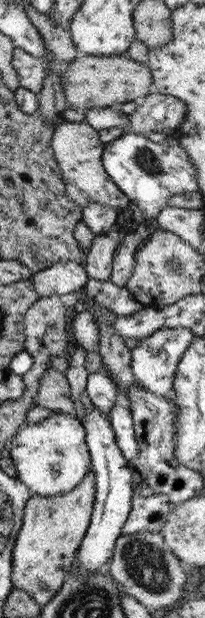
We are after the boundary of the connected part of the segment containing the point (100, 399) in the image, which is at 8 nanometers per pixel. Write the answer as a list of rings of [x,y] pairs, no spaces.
[[[102,367],[87,375],[82,398],[92,404],[103,416],[108,418],[109,409],[115,404],[117,383]]]

